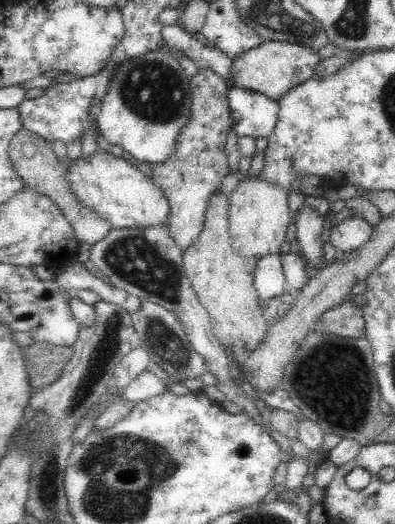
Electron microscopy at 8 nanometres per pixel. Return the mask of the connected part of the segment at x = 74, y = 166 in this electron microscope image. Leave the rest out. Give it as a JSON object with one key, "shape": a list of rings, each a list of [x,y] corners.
{"shape":[[[97,152],[87,161],[72,162],[66,173],[70,188],[81,204],[95,211],[110,224],[113,232],[123,229],[149,229],[169,227],[171,206],[163,190],[144,175],[134,163],[121,152]]]}

